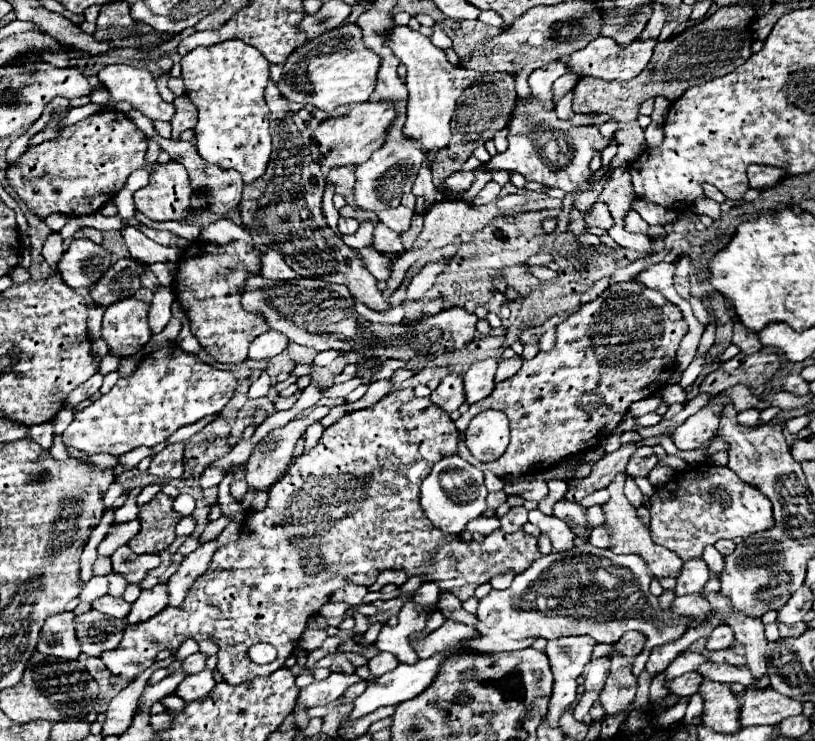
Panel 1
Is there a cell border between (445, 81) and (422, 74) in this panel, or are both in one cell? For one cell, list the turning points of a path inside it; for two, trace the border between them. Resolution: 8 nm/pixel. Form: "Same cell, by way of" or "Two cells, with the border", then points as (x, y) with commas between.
Same cell, by way of (434, 73)

